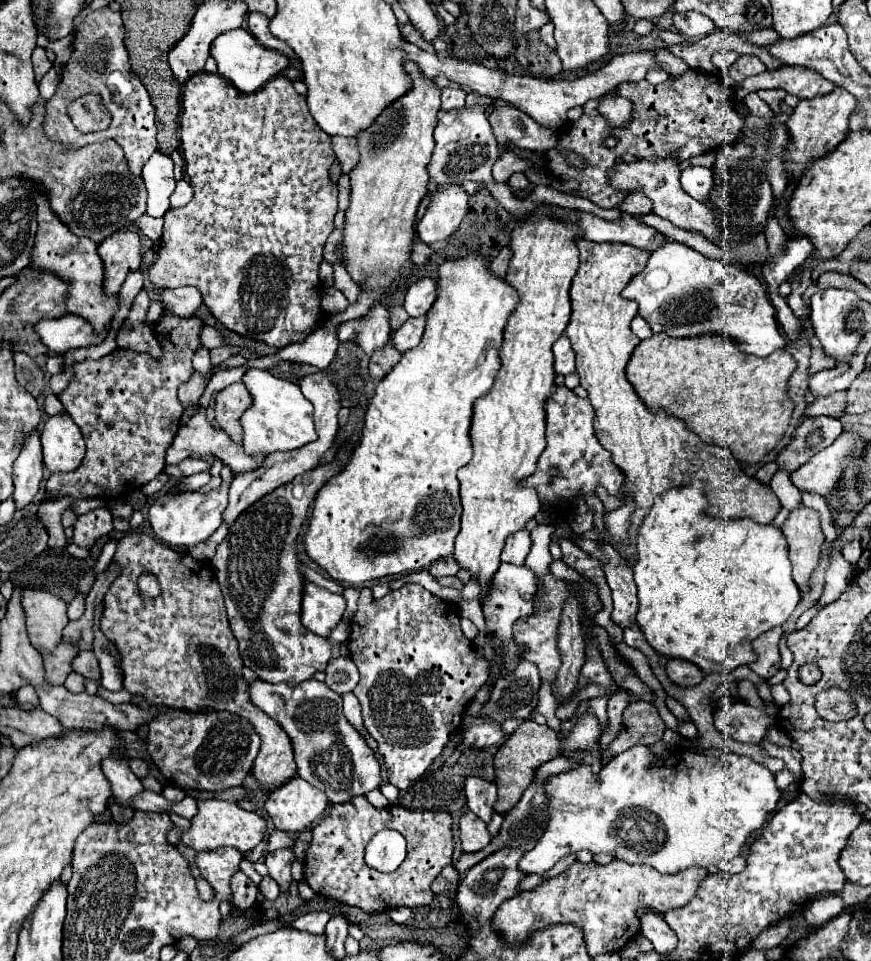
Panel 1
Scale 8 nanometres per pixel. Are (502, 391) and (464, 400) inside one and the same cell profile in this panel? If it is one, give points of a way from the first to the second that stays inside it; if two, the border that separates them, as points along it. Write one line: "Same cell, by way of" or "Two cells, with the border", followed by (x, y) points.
Two cells, with the border (472, 427), (474, 405), (481, 398), (485, 398), (486, 395), (490, 394), (498, 373), (501, 371), (502, 364)

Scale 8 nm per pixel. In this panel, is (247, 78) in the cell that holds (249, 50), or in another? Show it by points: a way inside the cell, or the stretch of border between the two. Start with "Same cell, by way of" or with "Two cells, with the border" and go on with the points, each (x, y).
Same cell, by way of (252, 64)

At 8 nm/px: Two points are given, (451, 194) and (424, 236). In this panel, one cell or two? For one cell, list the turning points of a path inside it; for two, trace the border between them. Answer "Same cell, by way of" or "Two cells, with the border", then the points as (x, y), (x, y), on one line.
Same cell, by way of (427, 234)

